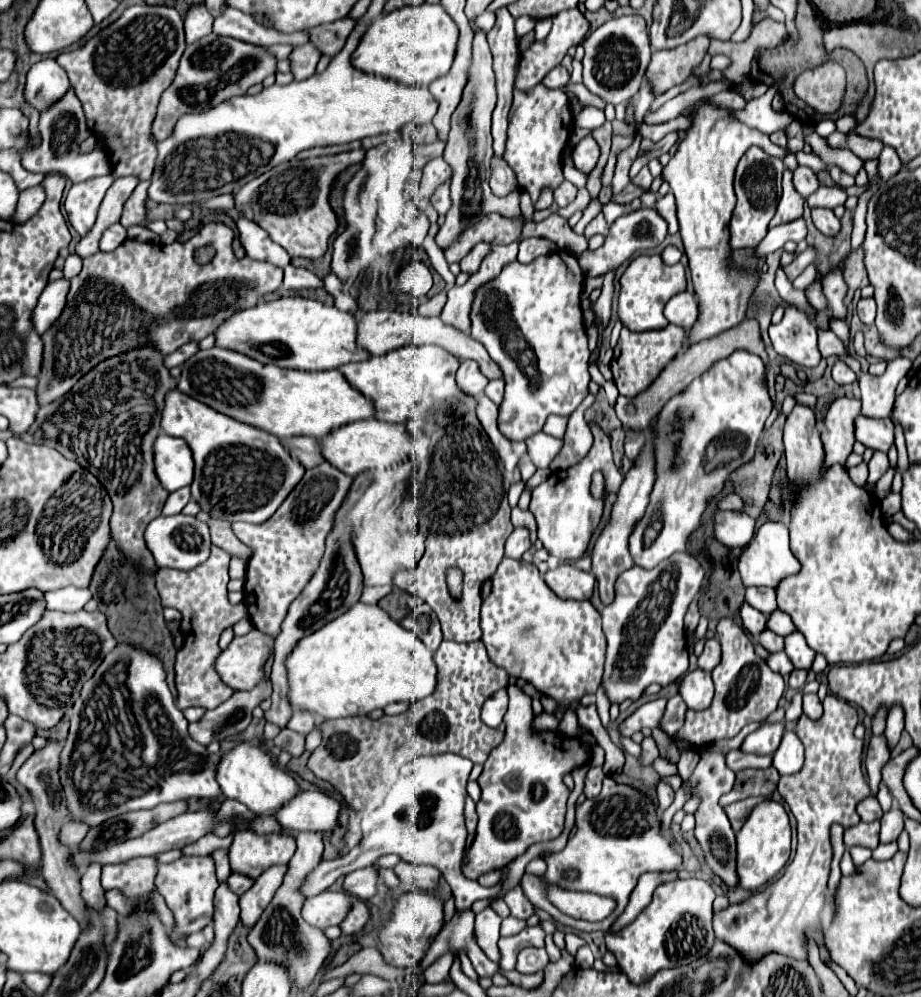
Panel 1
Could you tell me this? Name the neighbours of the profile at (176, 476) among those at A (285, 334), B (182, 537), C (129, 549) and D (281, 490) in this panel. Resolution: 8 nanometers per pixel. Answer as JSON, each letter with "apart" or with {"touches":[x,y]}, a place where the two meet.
{"A":"apart","B":"apart","C":{"touches":[153,465]},"D":{"touches":[189,450]}}

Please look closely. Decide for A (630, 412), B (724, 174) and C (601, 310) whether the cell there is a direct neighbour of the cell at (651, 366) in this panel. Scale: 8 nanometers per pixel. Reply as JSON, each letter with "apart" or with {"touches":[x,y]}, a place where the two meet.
{"A":{"touches":[651,383]},"B":{"touches":[681,344]},"C":"apart"}

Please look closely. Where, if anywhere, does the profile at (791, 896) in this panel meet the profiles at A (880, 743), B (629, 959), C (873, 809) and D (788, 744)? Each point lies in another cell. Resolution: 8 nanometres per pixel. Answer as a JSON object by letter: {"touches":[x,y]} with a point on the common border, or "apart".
{"A":{"touches":[868,785]},"B":{"touches":[712,926]},"C":{"touches":[857,805]},"D":{"touches":[804,755]}}

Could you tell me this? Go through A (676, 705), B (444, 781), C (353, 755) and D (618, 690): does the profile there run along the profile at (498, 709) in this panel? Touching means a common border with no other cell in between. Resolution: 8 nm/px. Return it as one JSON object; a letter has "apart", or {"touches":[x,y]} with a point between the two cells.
{"A":"apart","B":"apart","C":{"touches":[481,707]},"D":"apart"}

